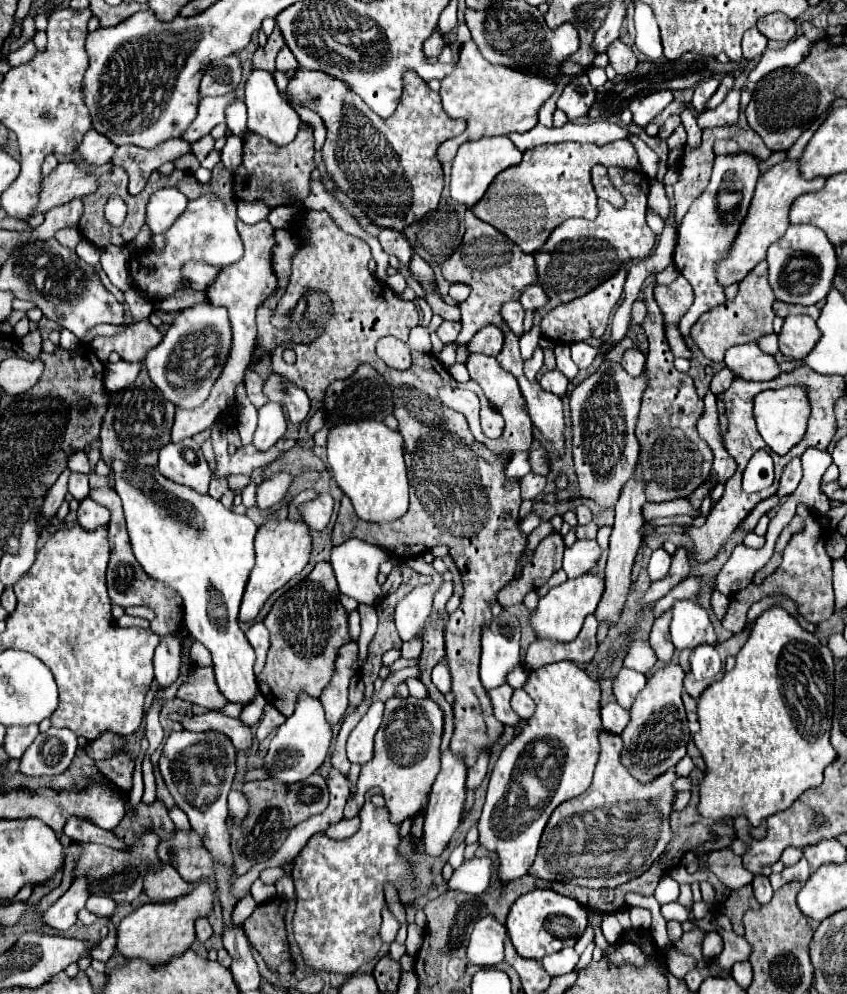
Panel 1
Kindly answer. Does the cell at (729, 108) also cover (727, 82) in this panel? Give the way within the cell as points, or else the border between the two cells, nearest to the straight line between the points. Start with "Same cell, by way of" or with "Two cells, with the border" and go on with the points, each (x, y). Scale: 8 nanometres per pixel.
Two cells, with the border (704, 112), (717, 108), (734, 88)

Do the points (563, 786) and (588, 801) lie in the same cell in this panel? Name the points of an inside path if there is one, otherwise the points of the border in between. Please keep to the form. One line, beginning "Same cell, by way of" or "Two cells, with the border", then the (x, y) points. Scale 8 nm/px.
Two cells, with the border (534, 862), (541, 836), (551, 814), (561, 804), (577, 798), (577, 796), (580, 796), (591, 787), (595, 766), (600, 754), (599, 736), (604, 731)

